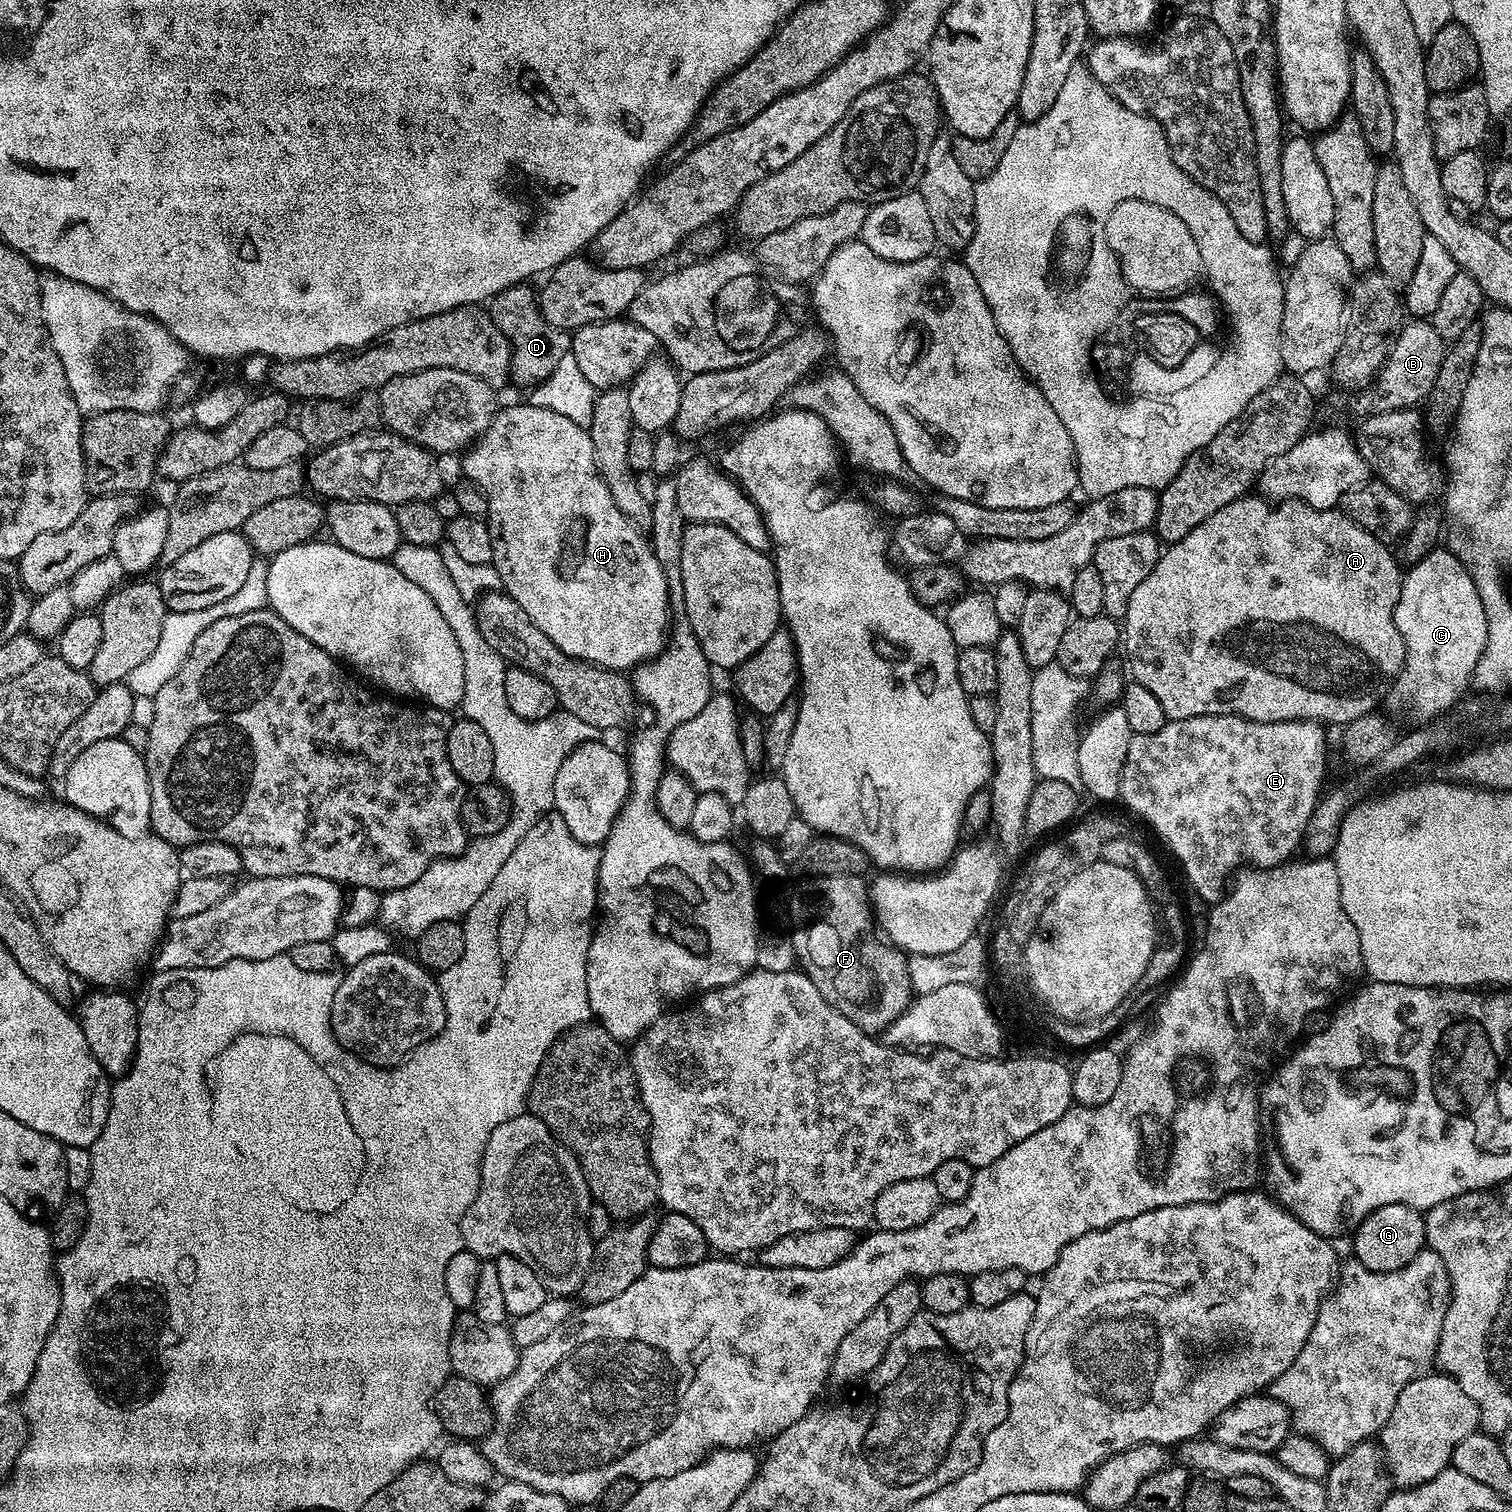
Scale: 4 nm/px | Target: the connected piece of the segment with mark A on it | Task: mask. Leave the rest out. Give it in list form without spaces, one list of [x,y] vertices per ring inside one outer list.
[[[1256,494],[1241,496],[1239,500],[1230,502],[1230,506],[1222,506],[1222,510],[1210,514],[1210,518],[1206,518],[1206,522],[1198,522],[1198,526],[1194,526],[1194,530],[1190,530],[1190,534],[1186,534],[1186,538],[1167,545],[1161,551],[1154,570],[1150,570],[1150,574],[1146,574],[1146,579],[1134,590],[1134,594],[1130,598],[1130,606],[1126,606],[1126,614],[1122,621],[1122,652],[1124,648],[1124,656],[1128,659],[1128,668],[1132,671],[1131,679],[1135,683],[1146,686],[1146,690],[1150,690],[1150,694],[1154,694],[1154,698],[1158,698],[1158,703],[1161,704],[1162,710],[1166,710],[1169,720],[1185,720],[1199,716],[1241,716],[1247,720],[1263,724],[1286,722],[1287,720],[1318,720],[1325,726],[1331,726],[1331,724],[1343,726],[1349,724],[1354,718],[1362,718],[1368,712],[1375,712],[1378,708],[1376,703],[1379,700],[1381,703],[1387,697],[1392,681],[1396,679],[1400,673],[1400,668],[1404,665],[1404,639],[1402,634],[1398,634],[1398,626],[1394,626],[1394,610],[1400,593],[1402,568],[1396,565],[1392,551],[1393,549],[1389,545],[1374,538],[1374,534],[1362,530],[1362,526],[1358,526],[1358,522],[1354,522],[1343,510],[1315,508],[1309,504],[1304,504],[1301,500],[1281,500],[1272,503]]]

